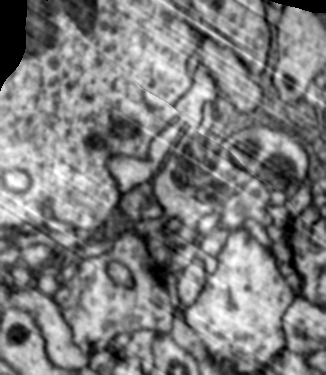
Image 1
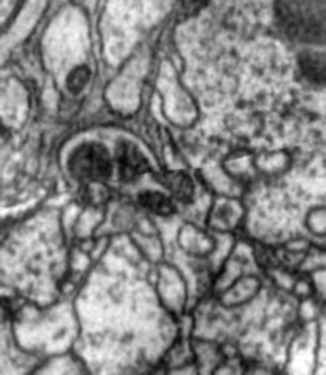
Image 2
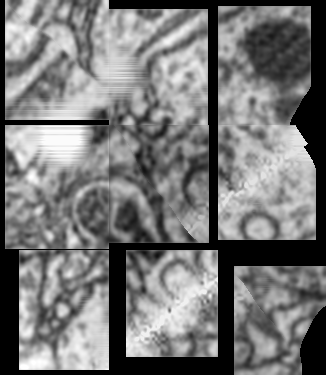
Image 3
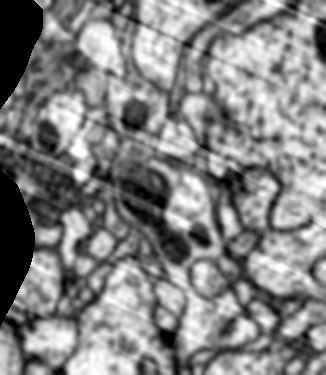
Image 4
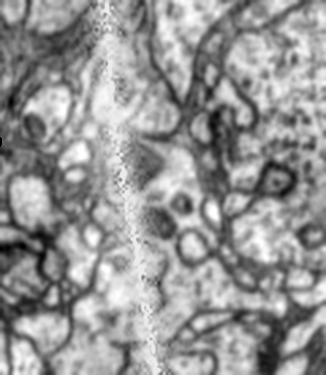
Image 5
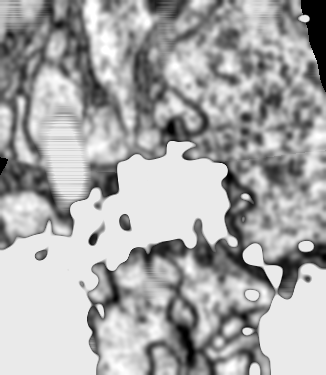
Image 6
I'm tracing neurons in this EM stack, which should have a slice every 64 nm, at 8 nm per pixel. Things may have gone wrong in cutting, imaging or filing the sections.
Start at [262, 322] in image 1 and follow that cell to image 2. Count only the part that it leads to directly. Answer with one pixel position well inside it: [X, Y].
[125, 331]

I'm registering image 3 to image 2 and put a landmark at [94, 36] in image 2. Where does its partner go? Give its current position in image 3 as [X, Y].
[83, 46]

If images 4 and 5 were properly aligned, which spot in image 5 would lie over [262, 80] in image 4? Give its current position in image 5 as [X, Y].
[279, 74]

